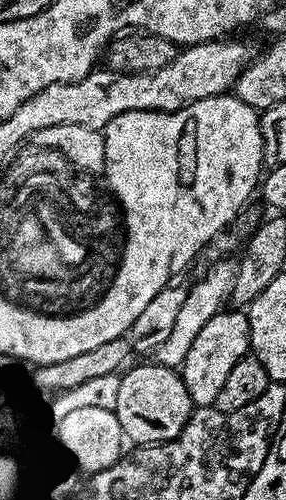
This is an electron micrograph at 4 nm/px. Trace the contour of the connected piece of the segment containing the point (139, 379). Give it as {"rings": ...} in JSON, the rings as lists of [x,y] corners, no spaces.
{"rings":[[[130,365],[129,374],[120,375],[120,378],[122,377],[121,406],[119,405],[121,427],[126,439],[138,438],[136,441],[141,444],[157,444],[162,440],[178,438],[195,409],[187,384],[181,379],[180,373],[172,366],[152,365]]]}

